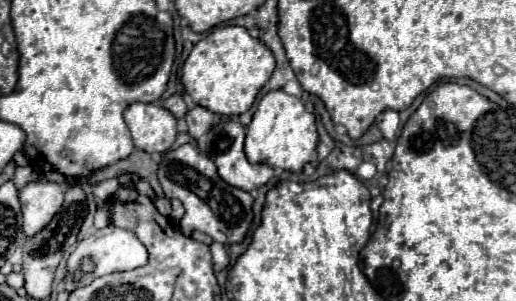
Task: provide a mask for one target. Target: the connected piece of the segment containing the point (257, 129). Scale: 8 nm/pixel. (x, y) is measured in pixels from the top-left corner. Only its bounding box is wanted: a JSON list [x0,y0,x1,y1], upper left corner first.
[244,89,318,171]

